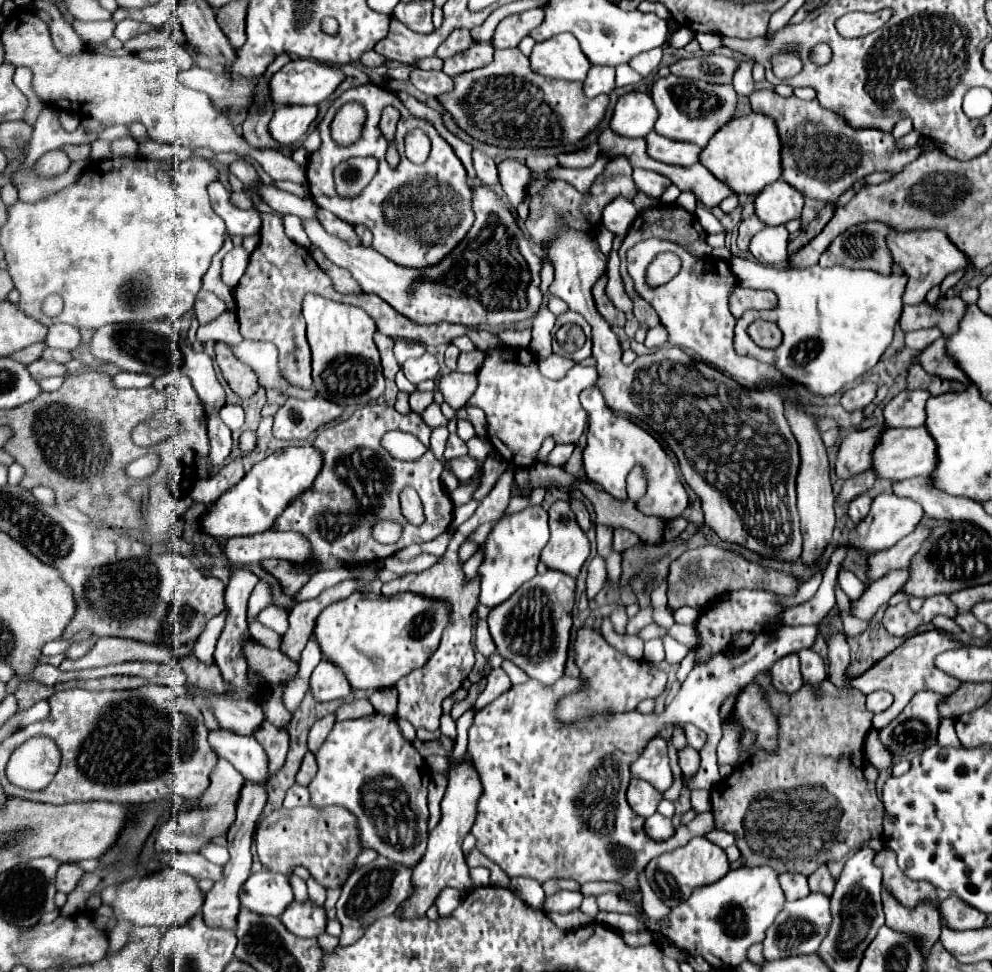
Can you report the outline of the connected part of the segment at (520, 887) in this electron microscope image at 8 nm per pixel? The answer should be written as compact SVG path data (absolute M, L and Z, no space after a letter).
M511 878L509 888L515 890L533 908L541 908L545 892L537 880L533 880L533 878Z

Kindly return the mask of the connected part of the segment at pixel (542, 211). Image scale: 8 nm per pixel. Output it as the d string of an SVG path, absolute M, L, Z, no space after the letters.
M625 158L611 160L607 164L607 168L603 170L603 174L595 178L589 192L579 192L575 186L571 186L565 180L551 180L541 192L533 194L529 200L529 214L525 221L526 231L532 240L540 245L554 240L564 222L565 226L573 226L573 230L595 234L597 224L601 224L601 210L609 200L613 200L619 194L623 194L625 198L632 200L637 194L635 184L631 180L631 170L633 168L629 168L629 162Z

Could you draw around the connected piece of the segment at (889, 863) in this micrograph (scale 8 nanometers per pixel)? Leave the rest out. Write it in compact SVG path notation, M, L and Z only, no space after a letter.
M883 848L877 854L875 864L883 870L883 884L889 888L889 892L901 904L905 904L905 906L917 906L923 900L937 902L935 888L929 882L913 882L913 880L905 878L905 874L901 874L893 850Z

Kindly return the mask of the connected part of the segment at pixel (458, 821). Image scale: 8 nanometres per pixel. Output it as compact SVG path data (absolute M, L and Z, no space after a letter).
M467 752L463 760L459 760L459 762L455 762L451 766L447 792L445 792L445 796L441 800L441 820L429 832L427 852L421 858L421 862L413 868L415 894L409 900L405 900L401 904L401 908L399 908L399 912L405 918L415 918L415 916L425 914L427 908L435 902L435 898L441 892L441 888L445 888L445 886L455 886L461 892L473 888L471 878L469 878L469 868L467 868L467 862L465 862L463 852L461 852L461 844L463 844L463 838L469 834L469 830L471 830L471 826L475 822L479 796L481 796L481 776L477 774L477 768L473 766L471 756Z

